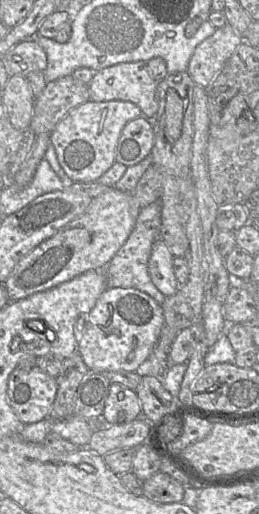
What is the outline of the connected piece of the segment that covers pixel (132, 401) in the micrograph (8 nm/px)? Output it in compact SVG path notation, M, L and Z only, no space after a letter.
M111 383L102 414L108 425L131 422L142 416L136 392L118 383Z

